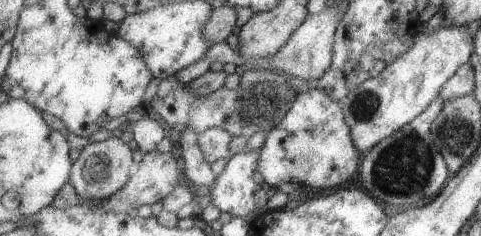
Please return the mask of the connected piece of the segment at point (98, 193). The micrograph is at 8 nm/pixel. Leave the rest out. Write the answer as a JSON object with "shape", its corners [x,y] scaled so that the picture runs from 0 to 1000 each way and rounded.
{"shape":[[[241,572],[220,597],[202,597],[179,614],[154,691],[146,767],[162,826],[179,860],[214,839],[225,847],[235,826],[243,826],[258,788],[264,788],[283,708],[274,627]]]}

